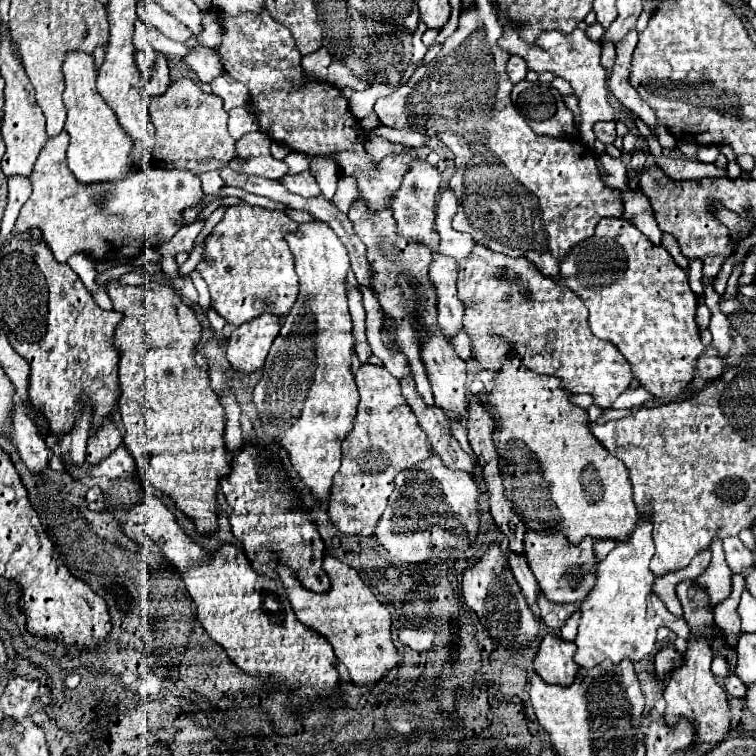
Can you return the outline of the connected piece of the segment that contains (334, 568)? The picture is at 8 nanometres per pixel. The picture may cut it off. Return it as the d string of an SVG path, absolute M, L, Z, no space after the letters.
M325 553L323 571L331 579L331 587L325 593L313 593L305 589L283 563L277 563L279 581L283 583L287 599L299 621L321 633L331 643L337 659L347 667L349 677L355 685L373 685L389 669L401 663L401 657L397 655L397 649L391 641L391 613L361 581L359 573L341 563L337 557Z

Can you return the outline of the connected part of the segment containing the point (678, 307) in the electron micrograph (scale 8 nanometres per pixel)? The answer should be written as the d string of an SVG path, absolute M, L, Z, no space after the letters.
M605 217L597 223L595 235L581 241L563 257L561 283L577 293L589 309L589 327L595 337L611 341L629 361L633 377L657 399L671 401L681 395L695 377L695 363L703 353L699 329L695 323L697 297L689 289L687 271L661 247L653 245L633 223L619 217Z

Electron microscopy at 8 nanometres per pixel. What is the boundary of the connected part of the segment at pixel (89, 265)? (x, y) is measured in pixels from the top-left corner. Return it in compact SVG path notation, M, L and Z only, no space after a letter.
M84 253L74 254L69 258L67 264L75 273L77 273L88 291L95 291L94 281L97 272L91 257Z

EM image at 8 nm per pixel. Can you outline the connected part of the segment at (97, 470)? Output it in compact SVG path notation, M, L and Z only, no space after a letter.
M121 445L119 449L115 449L115 453L111 457L105 457L99 465L67 465L67 471L71 475L79 475L81 471L85 471L91 477L109 477L109 479L117 479L117 477L131 477L137 471L135 459L131 457L131 453Z

